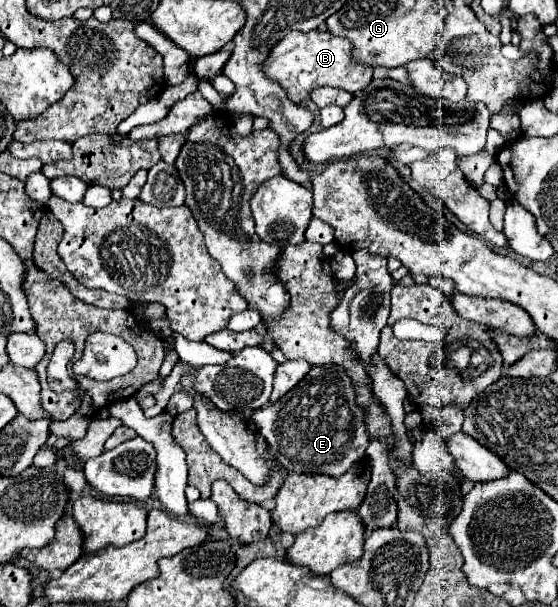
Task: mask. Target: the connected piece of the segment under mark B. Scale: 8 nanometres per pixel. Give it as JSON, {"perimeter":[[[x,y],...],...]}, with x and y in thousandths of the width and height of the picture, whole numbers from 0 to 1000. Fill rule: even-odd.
{"perimeter":[[[525,49],[486,79],[478,102],[471,102],[471,122],[500,135],[514,148],[514,161],[522,161],[529,171],[539,171],[543,165],[554,161],[557,148],[575,142],[611,145],[629,155],[647,152],[661,142],[668,129],[668,112],[640,105],[629,96],[629,69],[622,63],[597,59],[593,53],[575,53],[575,49],[561,53]]]}

